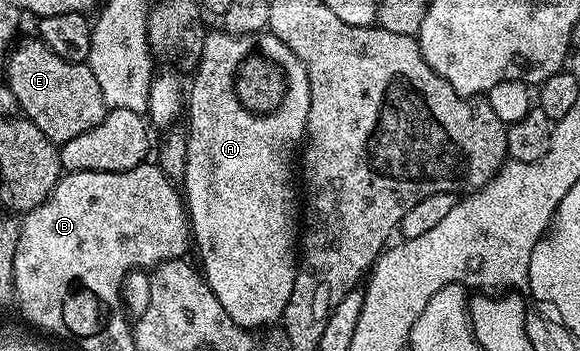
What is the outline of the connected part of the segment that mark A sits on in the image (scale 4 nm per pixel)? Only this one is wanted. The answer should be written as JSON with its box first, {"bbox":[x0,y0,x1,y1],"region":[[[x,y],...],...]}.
{"bbox":[183,29,311,329],"region":[[[224,29],[210,30],[205,36],[203,53],[192,72],[193,84],[187,87],[187,117],[189,113],[189,131],[187,130],[187,157],[185,158],[185,178],[183,180],[183,198],[189,213],[191,239],[195,251],[201,254],[200,270],[209,287],[215,293],[219,305],[240,327],[265,329],[282,318],[285,306],[291,297],[291,289],[295,285],[295,277],[299,266],[299,191],[293,188],[295,183],[295,156],[307,135],[309,110],[311,109],[311,89],[307,69],[279,37],[268,30],[259,31],[256,35],[230,35]]]}

